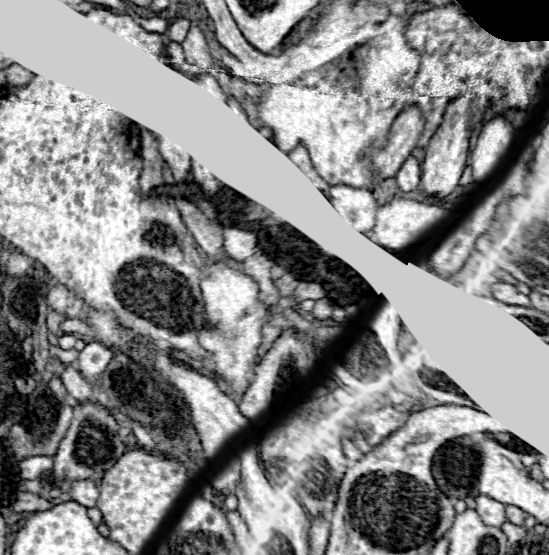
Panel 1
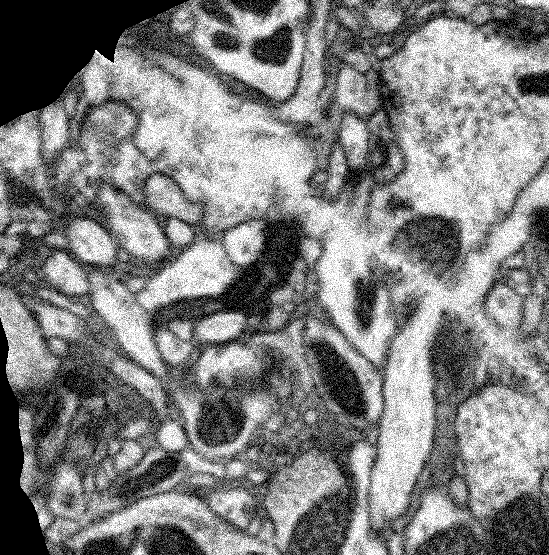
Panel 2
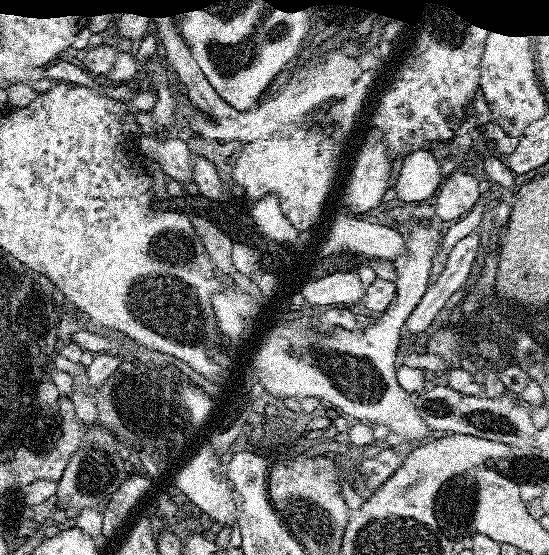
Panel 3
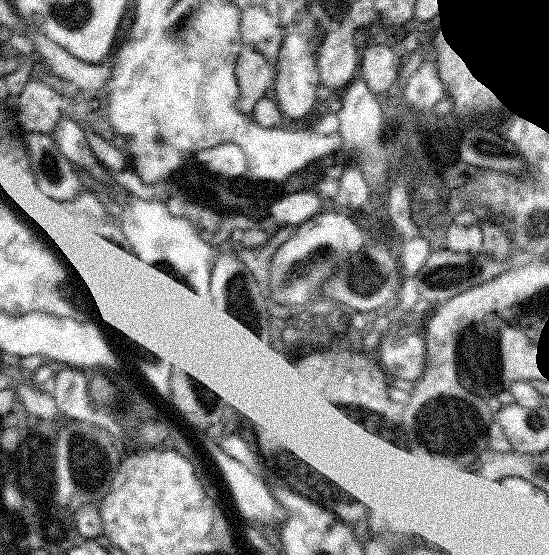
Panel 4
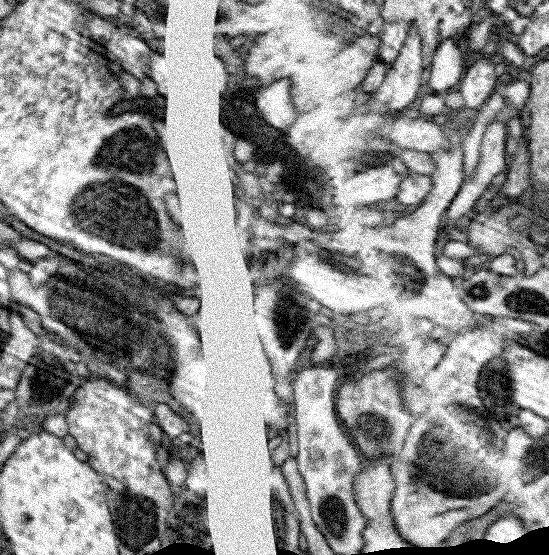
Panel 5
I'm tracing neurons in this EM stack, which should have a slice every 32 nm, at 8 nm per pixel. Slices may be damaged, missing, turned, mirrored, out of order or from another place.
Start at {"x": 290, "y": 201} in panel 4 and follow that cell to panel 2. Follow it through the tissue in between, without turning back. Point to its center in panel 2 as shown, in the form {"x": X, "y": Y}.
{"x": 219, "y": 328}

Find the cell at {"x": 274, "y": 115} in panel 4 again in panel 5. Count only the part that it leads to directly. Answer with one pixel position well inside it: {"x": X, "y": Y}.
{"x": 376, "y": 75}

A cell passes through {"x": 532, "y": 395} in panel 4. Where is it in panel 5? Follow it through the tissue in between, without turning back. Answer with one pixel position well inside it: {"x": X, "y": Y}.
{"x": 535, "y": 425}

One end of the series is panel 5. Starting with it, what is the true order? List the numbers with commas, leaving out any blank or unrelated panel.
5, 3, 1, 2, 4

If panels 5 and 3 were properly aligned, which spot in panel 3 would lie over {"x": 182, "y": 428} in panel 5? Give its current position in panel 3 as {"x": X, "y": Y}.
{"x": 179, "y": 508}

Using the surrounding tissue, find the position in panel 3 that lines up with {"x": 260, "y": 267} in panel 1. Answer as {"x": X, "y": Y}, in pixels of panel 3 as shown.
{"x": 264, "y": 283}

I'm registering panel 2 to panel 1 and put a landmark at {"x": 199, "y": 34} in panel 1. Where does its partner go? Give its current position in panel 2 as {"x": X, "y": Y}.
{"x": 342, "y": 70}

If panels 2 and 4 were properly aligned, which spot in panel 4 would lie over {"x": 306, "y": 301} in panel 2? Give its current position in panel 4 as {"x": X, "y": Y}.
{"x": 217, "y": 241}

